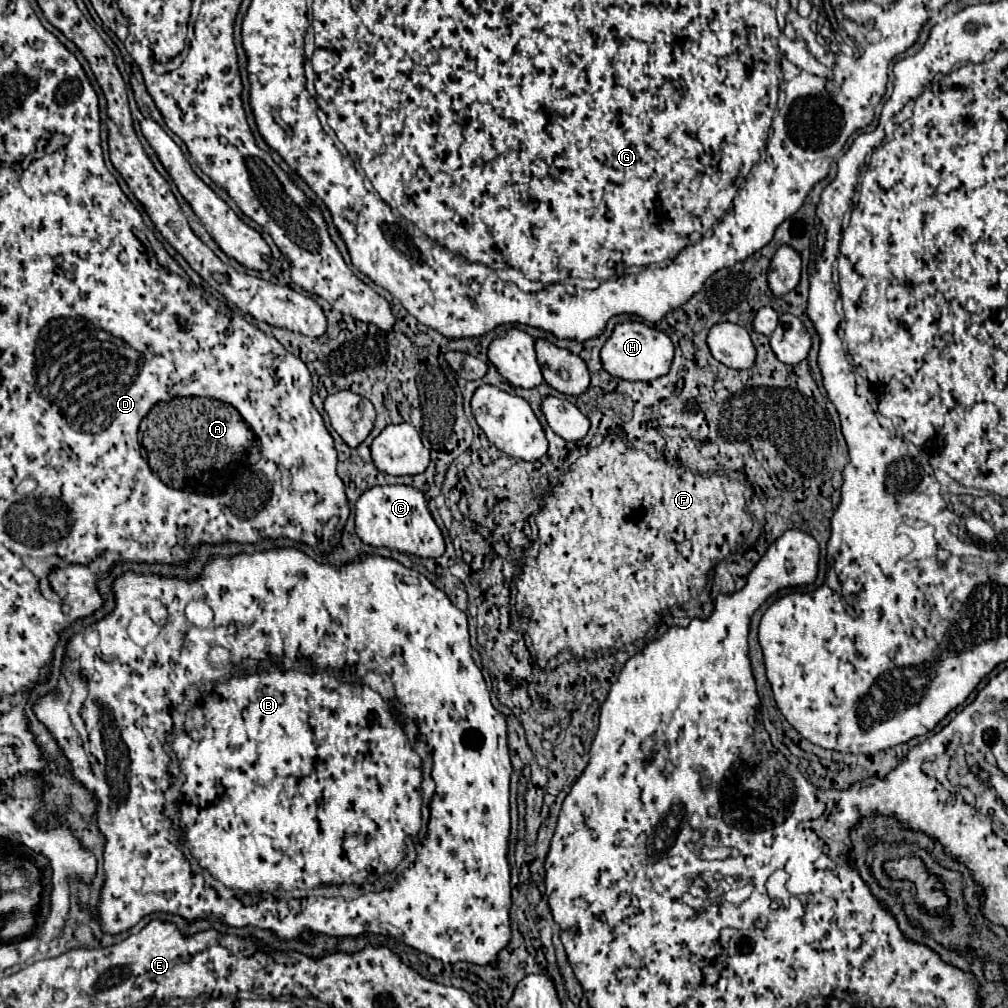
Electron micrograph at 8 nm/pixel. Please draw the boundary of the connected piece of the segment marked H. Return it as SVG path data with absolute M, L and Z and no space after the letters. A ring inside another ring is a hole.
M642 322L618 324L600 350L602 368L608 374L622 378L622 380L654 380L654 378L660 378L660 376L668 374L672 358L674 358L672 340L664 332L650 328Z

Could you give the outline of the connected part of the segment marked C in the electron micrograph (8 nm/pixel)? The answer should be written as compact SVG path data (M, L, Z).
M374 486L356 502L356 534L364 544L390 548L422 558L444 554L444 538L430 516L424 494L412 486Z

